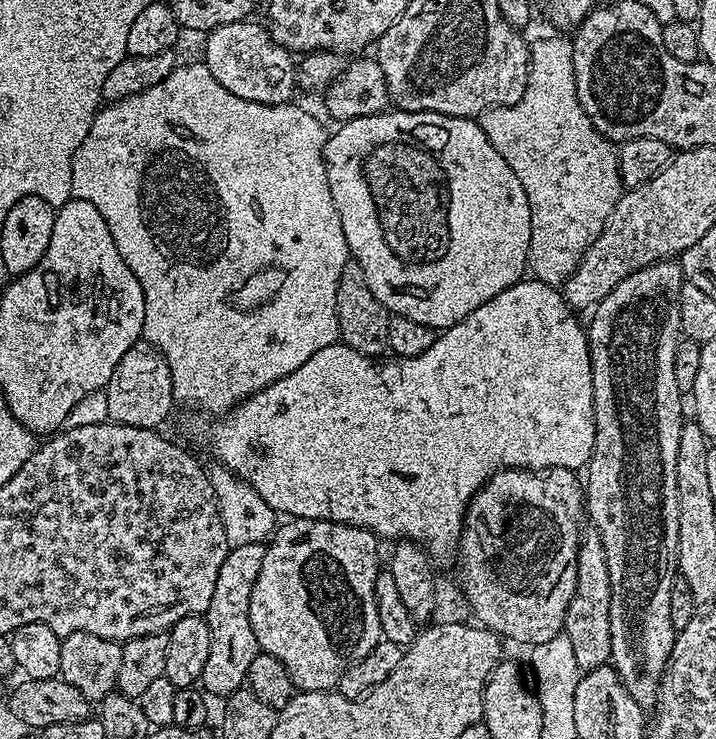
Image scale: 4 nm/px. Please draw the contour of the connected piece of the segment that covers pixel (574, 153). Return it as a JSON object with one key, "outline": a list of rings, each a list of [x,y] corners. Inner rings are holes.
{"outline":[[[548,36],[545,40],[532,40],[530,44],[530,59],[528,62],[528,85],[526,86],[526,94],[522,94],[522,98],[518,102],[514,102],[510,106],[502,106],[501,108],[487,108],[486,111],[480,113],[478,117],[480,128],[486,134],[488,141],[494,146],[494,150],[498,150],[498,154],[502,154],[502,158],[506,158],[506,166],[510,166],[510,170],[514,170],[514,174],[518,174],[518,182],[522,182],[522,186],[526,190],[526,198],[530,202],[530,250],[528,251],[527,271],[531,273],[537,280],[541,280],[543,284],[551,284],[553,286],[563,285],[570,274],[576,272],[584,252],[598,238],[598,234],[602,234],[602,230],[606,226],[606,222],[610,218],[610,214],[614,210],[614,206],[620,200],[625,186],[620,181],[620,171],[618,170],[618,148],[611,140],[597,130],[594,122],[590,122],[590,118],[586,114],[586,110],[582,110],[582,102],[578,102],[578,90],[576,89],[576,79],[574,78],[574,50],[572,49],[572,40],[564,36]]]}

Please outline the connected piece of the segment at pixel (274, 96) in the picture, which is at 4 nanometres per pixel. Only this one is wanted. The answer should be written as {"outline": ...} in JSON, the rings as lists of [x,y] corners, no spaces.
{"outline":[[[255,19],[236,20],[233,24],[218,26],[207,33],[204,44],[204,56],[202,62],[230,90],[230,94],[238,94],[238,98],[246,98],[250,102],[262,102],[263,104],[287,104],[293,99],[298,88],[298,64],[293,53],[286,48],[281,48],[280,43],[274,39],[271,31],[263,23],[255,24]]]}

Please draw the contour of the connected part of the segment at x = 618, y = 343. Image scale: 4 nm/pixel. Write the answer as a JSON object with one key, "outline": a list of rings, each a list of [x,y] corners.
{"outline":[[[675,259],[654,262],[630,274],[630,278],[622,278],[622,282],[595,305],[592,321],[586,324],[592,359],[592,405],[596,415],[594,450],[586,465],[586,516],[602,538],[606,566],[610,570],[610,664],[630,698],[645,710],[656,707],[660,683],[678,631],[674,622],[670,622],[670,586],[678,575],[676,455],[680,431],[686,423],[686,404],[680,401],[682,394],[674,378],[674,350],[682,339],[678,298],[685,283],[684,272]]]}

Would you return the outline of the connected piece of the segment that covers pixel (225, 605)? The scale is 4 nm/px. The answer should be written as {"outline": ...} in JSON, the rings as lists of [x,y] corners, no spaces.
{"outline":[[[264,544],[229,548],[226,562],[222,562],[222,570],[218,570],[218,582],[214,582],[214,598],[210,598],[206,613],[210,626],[210,658],[206,658],[206,670],[202,670],[199,679],[203,691],[213,697],[227,698],[245,687],[250,662],[254,662],[256,657],[256,639],[254,630],[250,630],[250,594],[254,590],[254,582],[258,582],[262,558],[266,558]]]}

